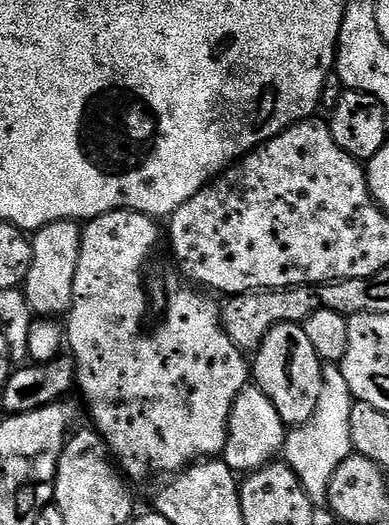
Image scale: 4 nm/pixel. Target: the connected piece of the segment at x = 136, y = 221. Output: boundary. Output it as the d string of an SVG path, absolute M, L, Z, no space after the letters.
M119 210L123 212L107 212L96 220L91 220L83 228L83 241L81 242L81 258L77 262L77 278L73 278L73 302L71 311L65 320L65 344L69 349L69 355L75 360L75 379L78 391L83 391L87 399L87 408L91 411L91 420L94 431L99 433L100 438L107 443L107 449L118 467L132 481L143 480L156 472L162 478L171 478L184 471L188 466L202 462L208 458L222 457L227 446L227 427L231 418L233 404L244 388L248 387L253 376L253 368L243 349L238 348L229 338L229 334L223 328L223 313L221 304L215 300L214 295L200 290L195 286L186 286L170 293L167 298L167 307L162 313L163 321L156 326L155 332L143 332L143 319L149 313L149 299L145 287L145 275L143 267L147 259L155 252L159 244L159 228L154 224L152 217L145 212L133 212L130 210Z

